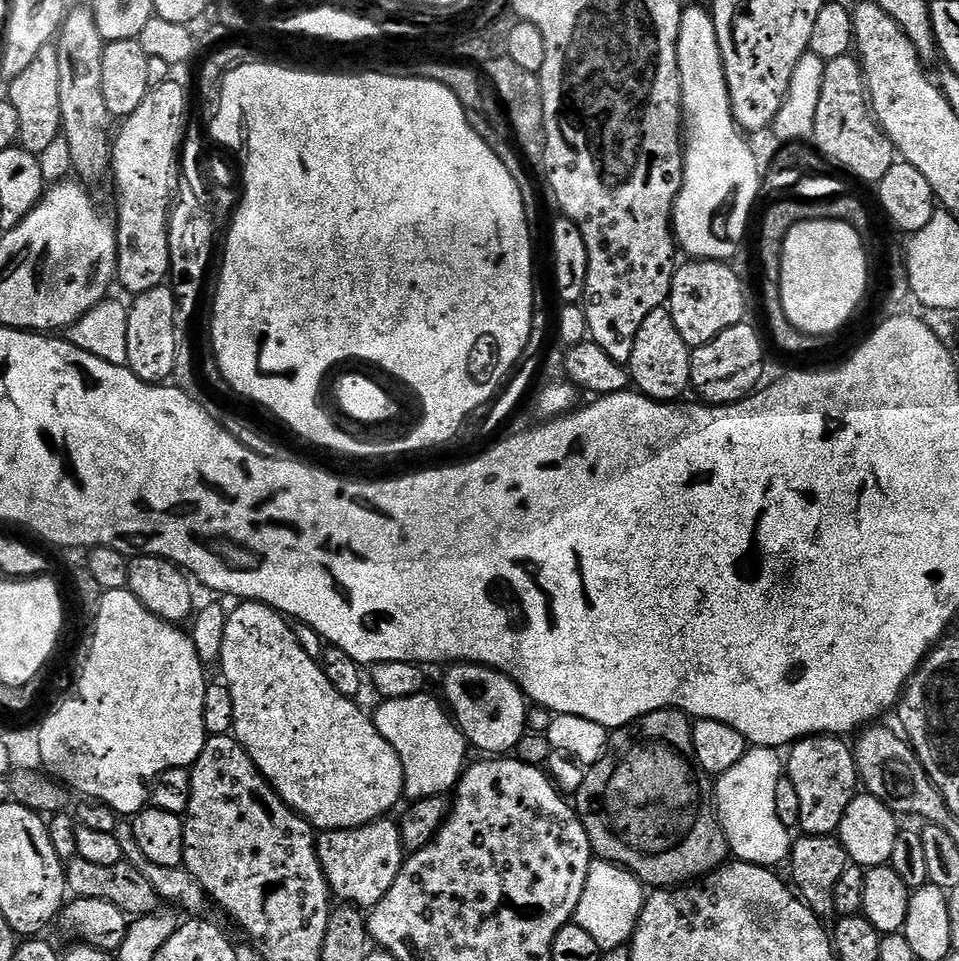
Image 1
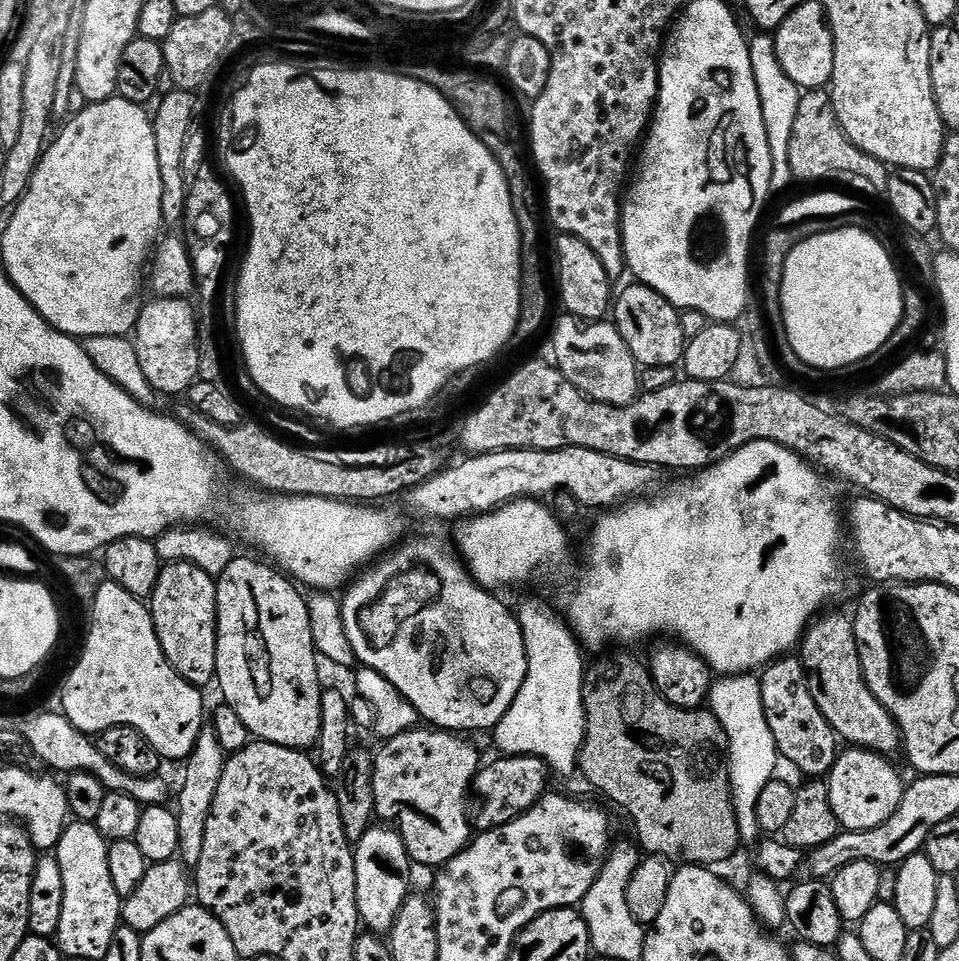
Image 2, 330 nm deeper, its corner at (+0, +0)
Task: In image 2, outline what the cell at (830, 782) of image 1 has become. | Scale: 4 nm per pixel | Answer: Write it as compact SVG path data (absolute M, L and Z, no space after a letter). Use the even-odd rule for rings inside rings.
M785 655L763 669L759 682L766 722L770 722L770 734L774 734L777 753L783 759L785 756L801 772L801 777L827 777L836 764L838 737L830 722L826 722L822 710L818 710L818 702L814 702L810 694L803 663L795 655Z

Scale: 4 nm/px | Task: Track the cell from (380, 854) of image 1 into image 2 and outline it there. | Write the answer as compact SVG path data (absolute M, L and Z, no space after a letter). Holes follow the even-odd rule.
M417 726L411 728L408 732L398 734L394 738L383 741L379 746L380 753L377 751L374 756L374 806L376 807L377 817L385 825L395 828L396 833L402 838L402 842L406 842L406 850L408 857L412 860L413 865L420 866L425 864L431 870L439 869L441 866L449 864L451 860L457 856L462 849L468 847L470 841L474 836L474 828L470 823L470 808L468 812L468 796L470 800L470 793L474 788L474 781L476 773L482 767L482 759L480 760L480 752L471 744L471 739L465 738L460 734L453 734L447 730L441 730L435 726Z

